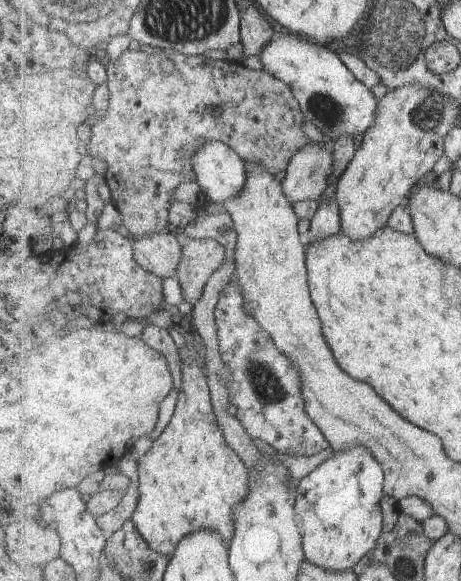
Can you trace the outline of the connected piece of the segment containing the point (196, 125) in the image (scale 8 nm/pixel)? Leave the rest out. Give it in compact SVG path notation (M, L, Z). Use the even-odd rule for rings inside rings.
M125 49L114 60L114 63L106 67L109 103L104 114L100 115L96 121L91 122L92 135L86 150L92 158L104 160L106 164L110 164L108 184L112 186L112 194L118 196L118 208L122 208L122 212L126 212L126 228L130 228L130 232L134 232L133 238L162 233L166 228L170 228L170 208L174 204L174 192L178 192L178 188L182 188L182 184L190 184L191 180L196 180L197 176L194 170L193 158L202 143L206 141L225 141L226 144L231 145L237 151L238 156L243 157L246 161L254 161L261 164L262 168L275 174L277 172L287 172L287 168L290 168L290 161L296 152L310 142L308 136L305 136L304 132L302 132L302 124L307 120L301 104L298 102L297 97L294 96L293 89L268 70L264 68L259 71L251 70L250 68L246 69L246 66L242 65L241 62L215 61L205 58L203 55L192 57L179 52L171 61L174 64L174 69L171 73L167 73L162 70L164 68L164 56L149 55L143 51Z

